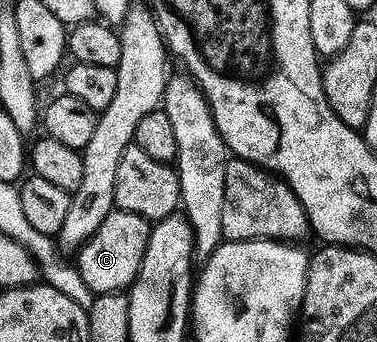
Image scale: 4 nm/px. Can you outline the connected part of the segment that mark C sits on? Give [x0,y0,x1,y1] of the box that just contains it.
[76,209,151,296]

